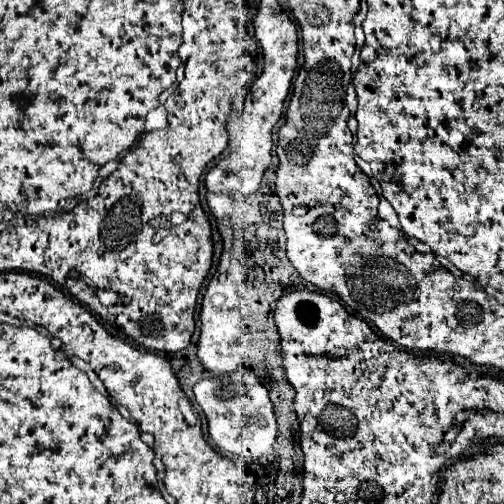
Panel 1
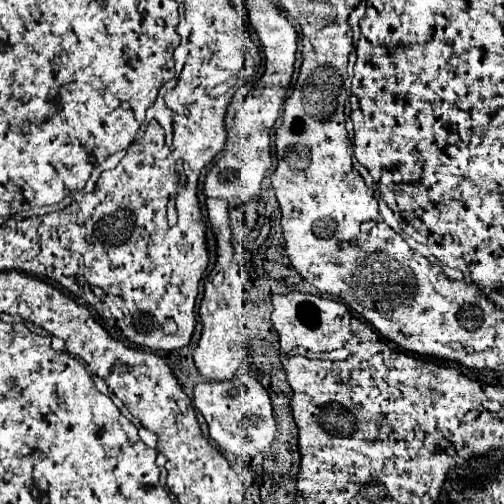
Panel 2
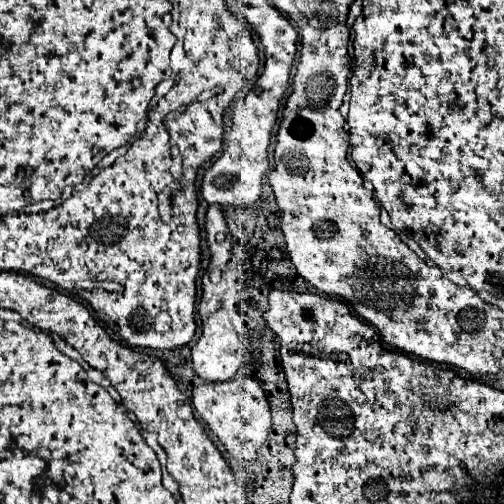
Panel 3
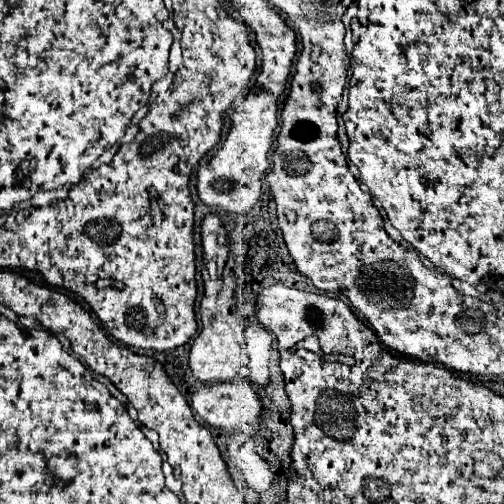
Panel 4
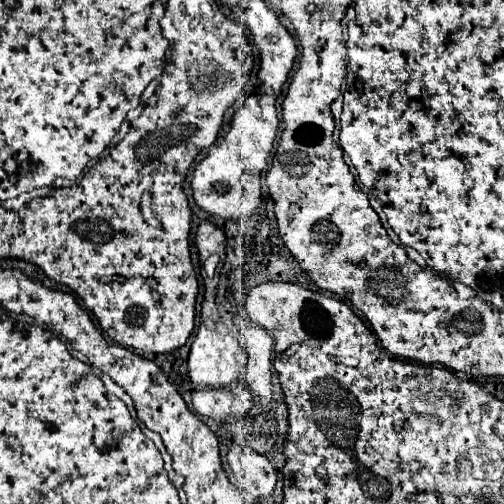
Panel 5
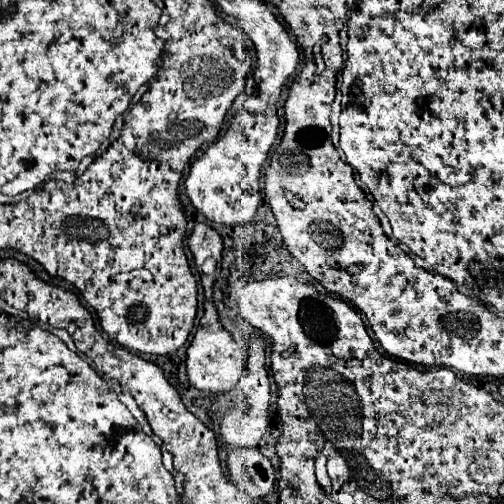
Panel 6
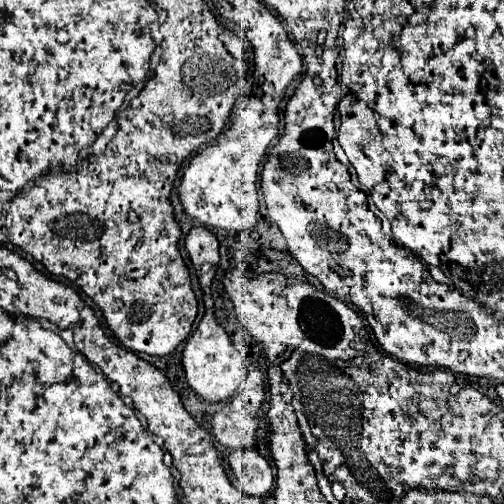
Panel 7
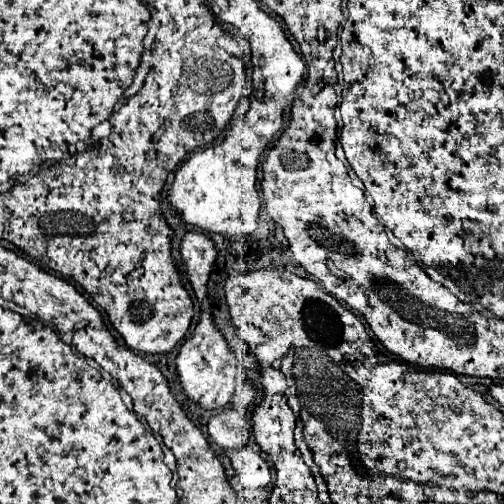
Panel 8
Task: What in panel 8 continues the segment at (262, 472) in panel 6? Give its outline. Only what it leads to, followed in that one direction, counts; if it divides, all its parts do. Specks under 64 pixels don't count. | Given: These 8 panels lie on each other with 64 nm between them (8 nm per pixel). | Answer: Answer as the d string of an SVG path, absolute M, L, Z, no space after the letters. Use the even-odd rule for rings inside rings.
M234 452L232 466L236 470L242 488L246 490L266 488L272 482L270 464L258 452Z

